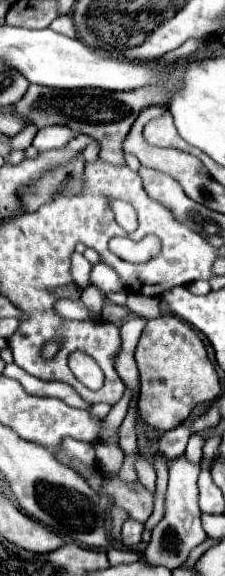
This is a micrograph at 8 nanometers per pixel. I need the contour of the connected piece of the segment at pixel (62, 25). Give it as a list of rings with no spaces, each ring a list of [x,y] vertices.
[[[59,16],[59,18],[51,24],[51,28],[53,28],[55,32],[61,32],[61,34],[65,34],[65,36],[75,38],[75,26],[73,26],[73,18],[71,18],[71,16]]]

